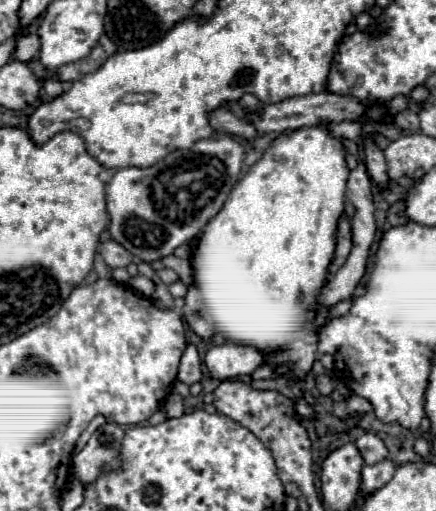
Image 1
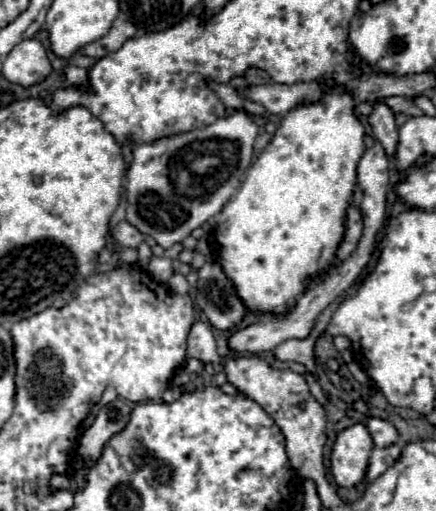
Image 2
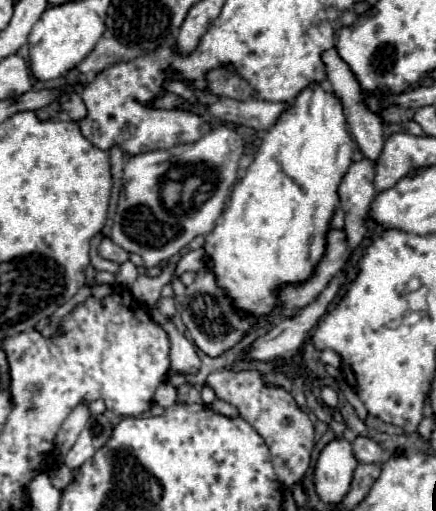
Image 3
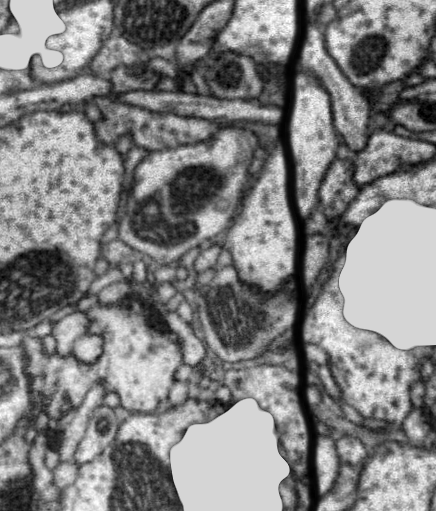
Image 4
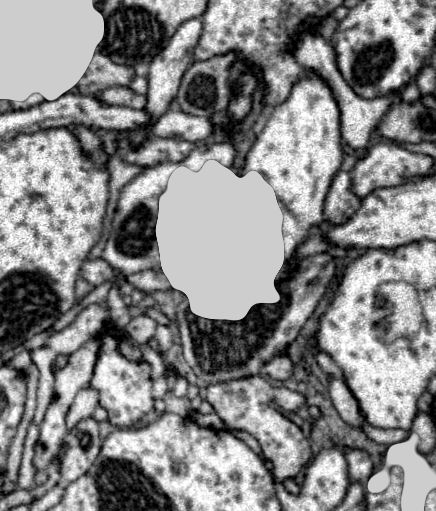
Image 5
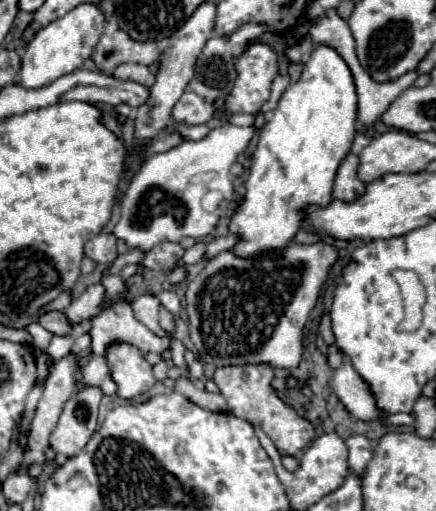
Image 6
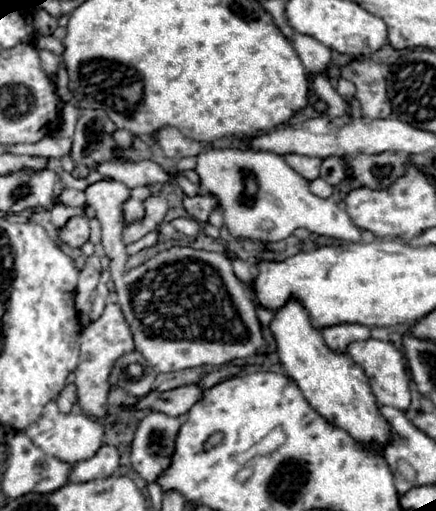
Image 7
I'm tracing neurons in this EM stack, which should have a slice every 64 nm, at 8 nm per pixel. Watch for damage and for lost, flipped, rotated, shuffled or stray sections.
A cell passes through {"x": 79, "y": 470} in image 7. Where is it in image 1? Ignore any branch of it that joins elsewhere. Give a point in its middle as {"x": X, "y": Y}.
{"x": 373, "y": 449}

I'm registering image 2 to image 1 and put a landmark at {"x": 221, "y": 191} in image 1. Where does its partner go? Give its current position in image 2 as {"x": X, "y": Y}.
{"x": 235, "y": 173}

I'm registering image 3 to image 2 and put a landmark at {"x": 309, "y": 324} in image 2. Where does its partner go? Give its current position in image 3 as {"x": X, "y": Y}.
{"x": 296, "y": 342}

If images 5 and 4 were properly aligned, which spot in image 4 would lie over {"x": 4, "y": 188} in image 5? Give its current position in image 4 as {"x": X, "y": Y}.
{"x": 22, "y": 164}

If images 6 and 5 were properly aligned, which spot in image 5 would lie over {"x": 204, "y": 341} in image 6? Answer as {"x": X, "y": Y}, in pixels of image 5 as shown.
{"x": 199, "y": 359}

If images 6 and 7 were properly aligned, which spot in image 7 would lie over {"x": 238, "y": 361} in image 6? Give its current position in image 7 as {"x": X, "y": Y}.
{"x": 131, "y": 319}

